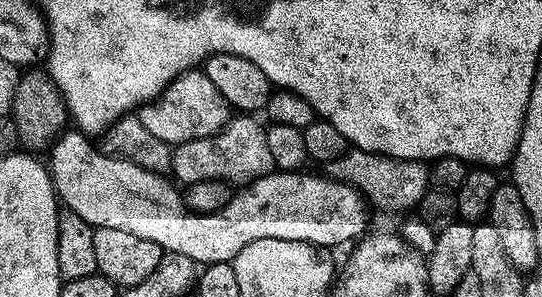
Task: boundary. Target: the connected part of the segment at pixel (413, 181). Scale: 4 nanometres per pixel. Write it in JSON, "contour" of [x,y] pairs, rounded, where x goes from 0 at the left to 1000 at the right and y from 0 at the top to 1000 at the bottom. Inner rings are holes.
{"contour":[[[642,502],[627,535],[607,552],[607,589],[627,616],[642,616],[670,657],[686,700],[701,697],[707,710],[771,700],[780,657],[792,640],[792,562],[786,545],[769,535],[727,535],[686,508]]]}

